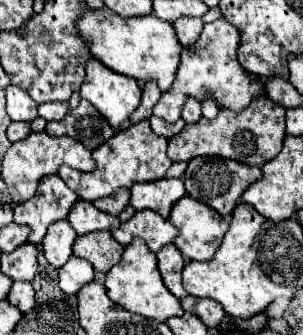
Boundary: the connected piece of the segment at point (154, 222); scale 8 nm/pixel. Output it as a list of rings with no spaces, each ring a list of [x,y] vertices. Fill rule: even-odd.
[[[137,210],[117,230],[111,230],[111,234],[123,246],[127,246],[135,236],[139,236],[147,242],[151,252],[157,252],[165,244],[173,242],[173,238],[177,236],[177,228],[153,210]]]

